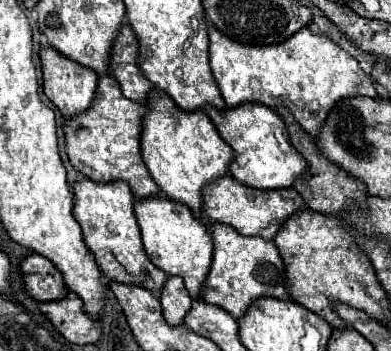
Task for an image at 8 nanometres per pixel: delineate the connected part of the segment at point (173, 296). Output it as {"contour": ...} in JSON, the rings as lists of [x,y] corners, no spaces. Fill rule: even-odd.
{"contour":[[[169,276],[159,300],[163,306],[163,316],[165,316],[167,324],[171,324],[171,326],[181,326],[193,304],[193,300],[183,284],[183,278],[177,278],[177,276]]]}

